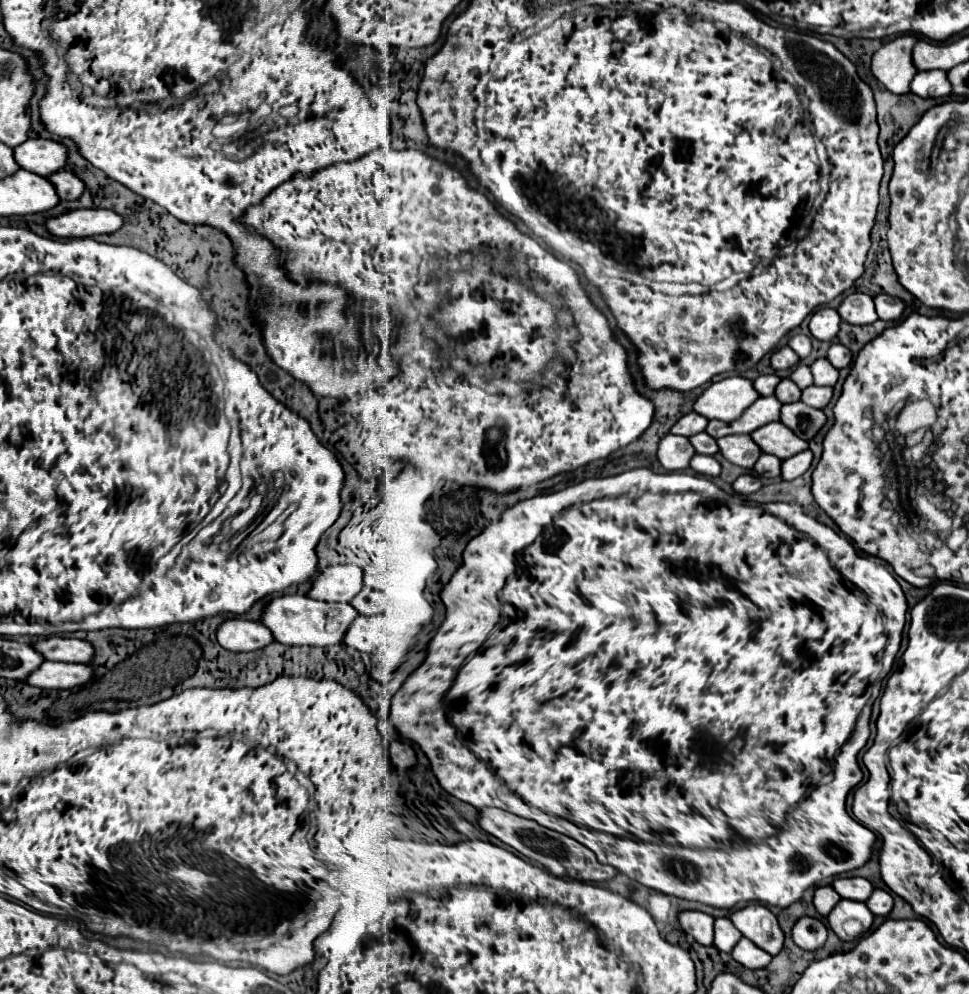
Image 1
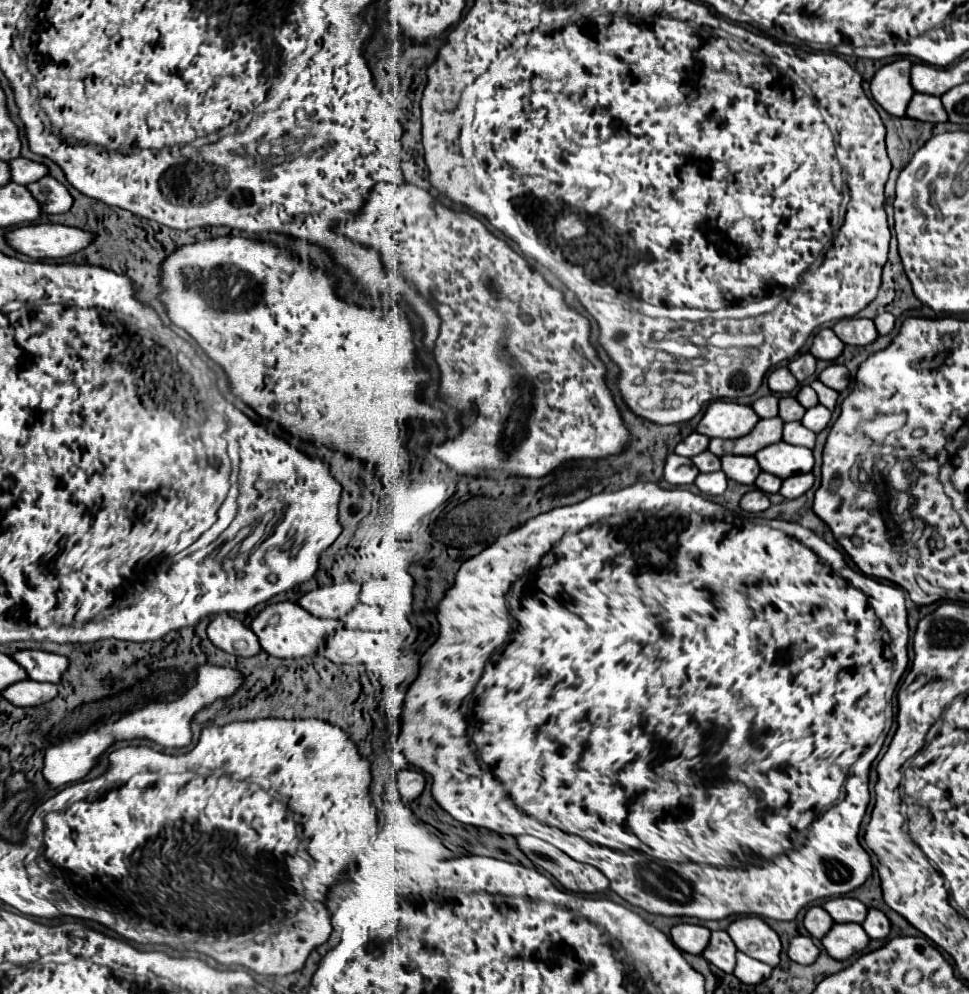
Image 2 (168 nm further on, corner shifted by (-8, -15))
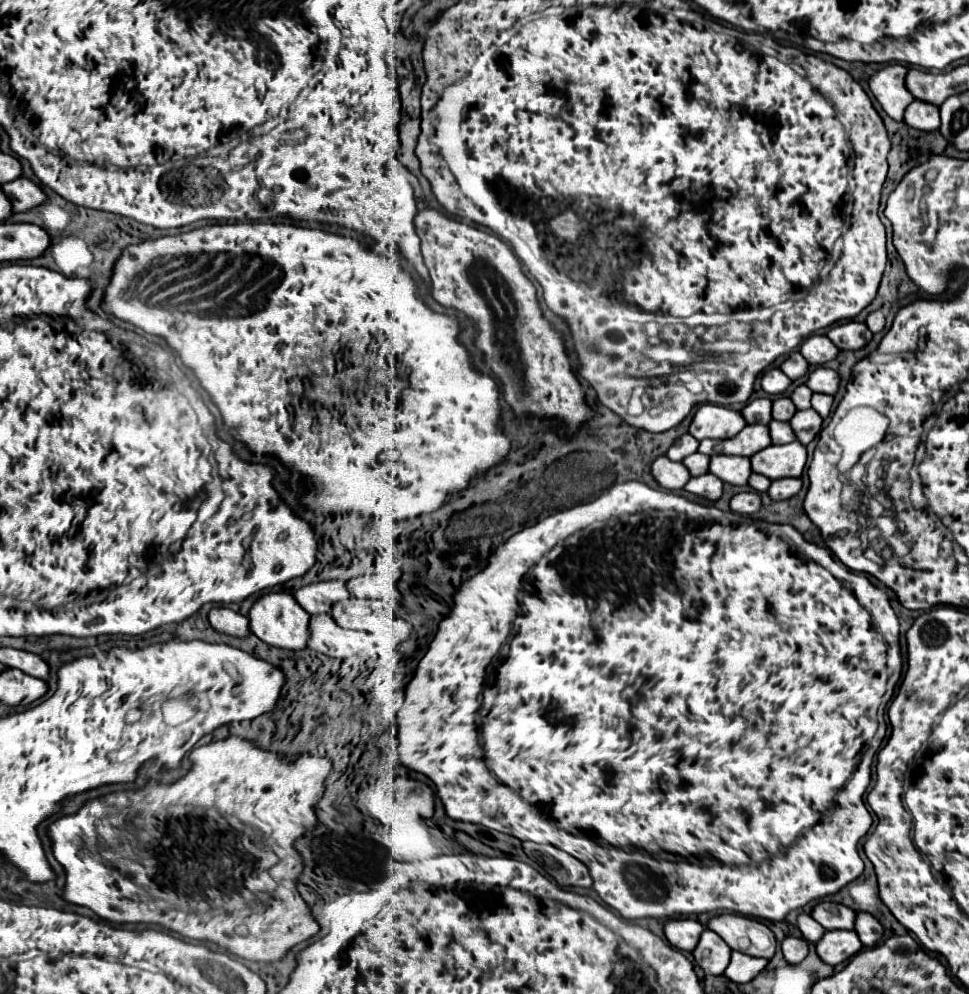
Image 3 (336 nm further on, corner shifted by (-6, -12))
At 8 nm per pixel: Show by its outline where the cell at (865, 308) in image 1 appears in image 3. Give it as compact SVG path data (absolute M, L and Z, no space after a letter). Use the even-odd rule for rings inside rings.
M865 322L837 324L827 332L827 336L831 338L831 342L835 342L839 350L859 350L863 348L863 344L867 344L873 338Z

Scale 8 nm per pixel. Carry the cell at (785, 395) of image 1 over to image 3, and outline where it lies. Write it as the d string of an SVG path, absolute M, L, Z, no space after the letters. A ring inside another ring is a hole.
M781 396L781 398L777 398L773 402L773 420L785 420L785 422L789 422L795 412L797 412L795 404L789 398L785 398L785 396Z

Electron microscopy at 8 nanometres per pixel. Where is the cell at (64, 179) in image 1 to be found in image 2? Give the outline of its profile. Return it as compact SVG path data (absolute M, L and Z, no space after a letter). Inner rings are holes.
M45 177L45 179L39 179L37 183L29 183L27 189L37 199L37 203L41 203L43 213L49 213L49 215L67 213L73 205L69 191L53 177Z

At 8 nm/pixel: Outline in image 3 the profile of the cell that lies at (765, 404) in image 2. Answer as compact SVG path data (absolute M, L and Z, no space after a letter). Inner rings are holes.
M755 398L741 410L741 414L747 420L747 424L769 424L771 422L771 400Z

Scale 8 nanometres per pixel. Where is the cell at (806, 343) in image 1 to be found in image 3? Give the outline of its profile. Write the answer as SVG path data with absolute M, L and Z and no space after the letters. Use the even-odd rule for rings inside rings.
M793 352L793 354L781 364L781 370L783 370L791 380L797 380L797 378L803 378L803 376L809 372L809 362L801 356L801 352Z

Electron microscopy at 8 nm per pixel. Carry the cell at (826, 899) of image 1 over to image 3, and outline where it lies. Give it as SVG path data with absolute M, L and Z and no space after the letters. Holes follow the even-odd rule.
M805 912L799 914L799 918L797 918L797 926L799 926L803 938L809 940L809 942L817 942L817 940L821 940L821 936L825 934L823 926L821 926L819 922L815 922L815 918L813 918L811 914L805 914Z

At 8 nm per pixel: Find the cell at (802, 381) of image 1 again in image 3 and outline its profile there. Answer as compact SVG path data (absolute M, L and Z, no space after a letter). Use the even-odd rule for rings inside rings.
M801 384L801 386L797 386L795 390L793 390L793 394L791 394L791 400L793 400L793 404L797 406L797 410L807 410L807 408L811 408L811 390L805 386L805 384Z

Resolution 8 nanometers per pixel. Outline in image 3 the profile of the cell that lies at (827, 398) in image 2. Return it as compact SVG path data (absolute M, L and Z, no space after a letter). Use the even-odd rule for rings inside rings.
M815 392L813 398L811 398L811 406L813 406L823 418L829 416L831 404L833 404L833 396L829 396L829 394L819 394L819 392Z

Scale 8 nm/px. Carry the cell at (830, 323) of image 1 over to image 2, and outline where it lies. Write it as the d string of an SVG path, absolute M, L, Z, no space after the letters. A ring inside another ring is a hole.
M821 329L821 331L815 335L809 353L811 353L815 359L835 361L835 359L841 355L843 347L845 347L843 341L841 341L831 329Z

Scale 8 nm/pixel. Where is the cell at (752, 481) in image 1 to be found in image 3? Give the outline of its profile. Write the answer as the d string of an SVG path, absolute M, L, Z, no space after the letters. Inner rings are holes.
M739 492L731 498L731 510L739 514L755 514L761 508L761 498L757 492Z

